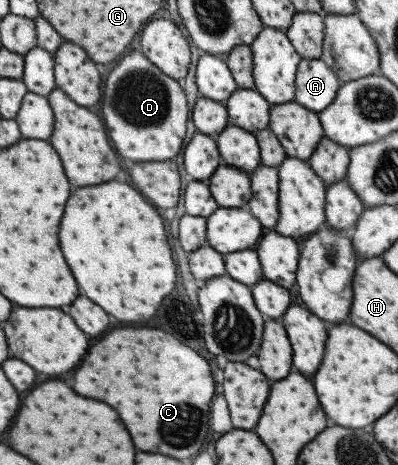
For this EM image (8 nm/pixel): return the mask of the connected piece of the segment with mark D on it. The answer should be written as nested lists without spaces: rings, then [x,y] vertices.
[[[130,52],[106,76],[102,88],[102,122],[112,148],[134,162],[161,162],[176,156],[186,136],[188,106],[182,84],[150,64],[142,54]]]

